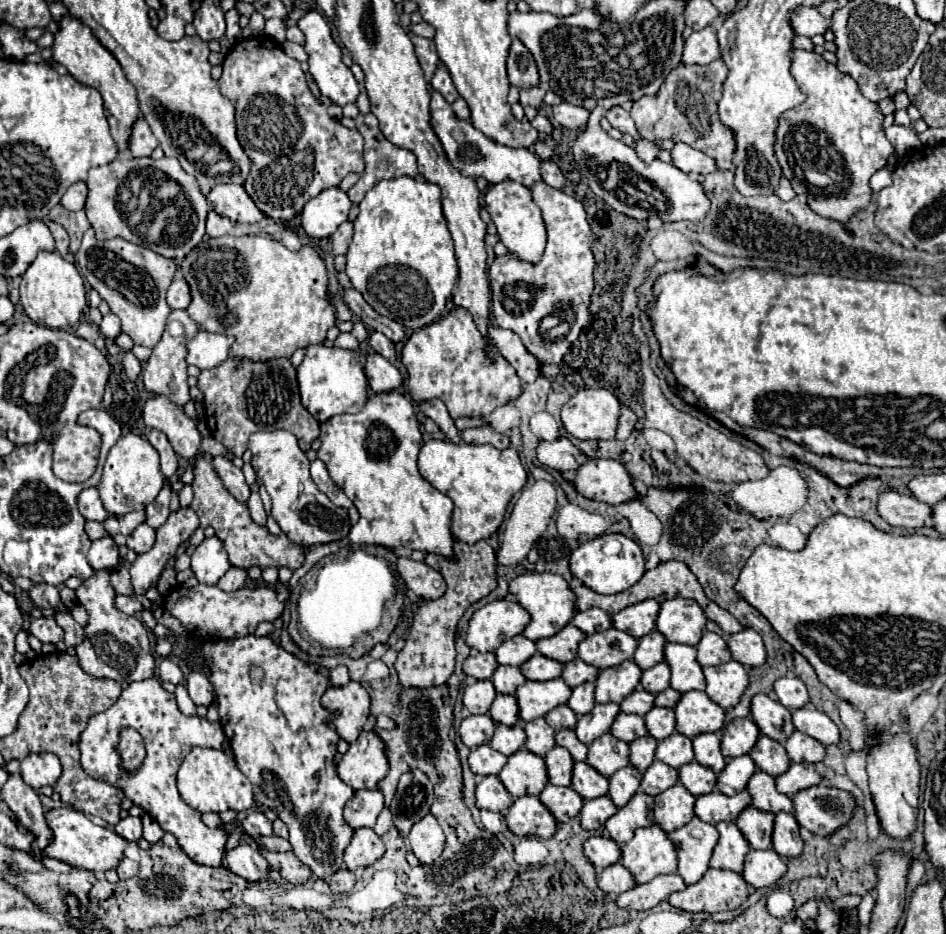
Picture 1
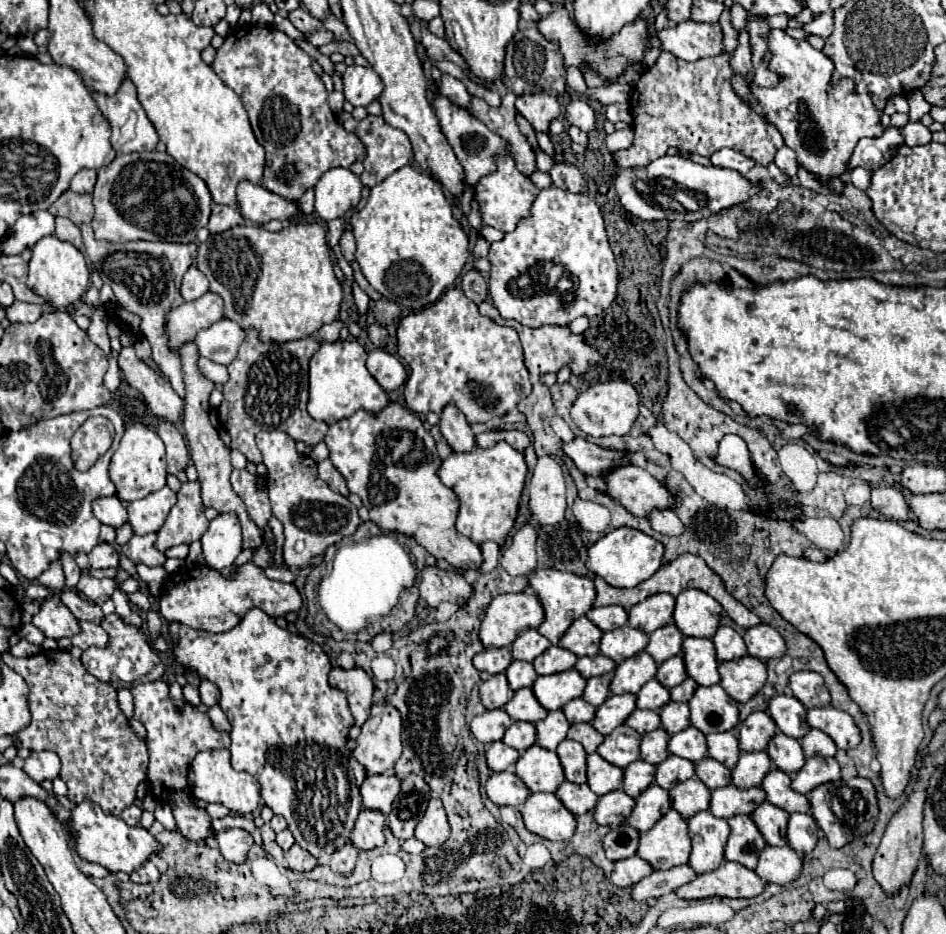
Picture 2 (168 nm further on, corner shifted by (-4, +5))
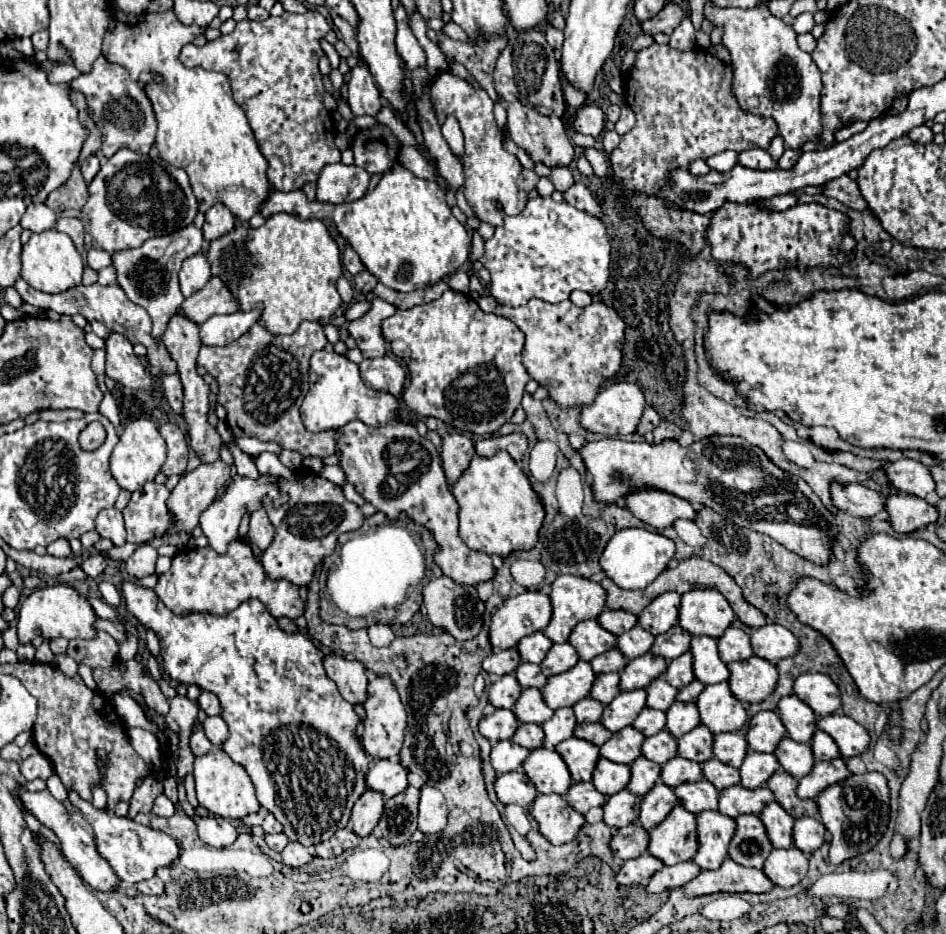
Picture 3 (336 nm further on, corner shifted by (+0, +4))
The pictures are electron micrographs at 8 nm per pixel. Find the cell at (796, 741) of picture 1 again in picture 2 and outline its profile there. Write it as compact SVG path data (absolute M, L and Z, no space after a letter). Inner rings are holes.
M810 729L802 739L800 739L802 747L804 747L804 755L806 757L834 757L836 755L836 743L820 729Z

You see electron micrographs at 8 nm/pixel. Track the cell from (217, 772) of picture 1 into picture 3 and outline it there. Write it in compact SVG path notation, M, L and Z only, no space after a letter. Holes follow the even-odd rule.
M212 748L212 752L198 756L194 760L192 776L196 782L196 798L208 812L222 818L244 818L252 812L258 812L260 804L256 800L256 790L248 772L240 764L234 764L222 748Z

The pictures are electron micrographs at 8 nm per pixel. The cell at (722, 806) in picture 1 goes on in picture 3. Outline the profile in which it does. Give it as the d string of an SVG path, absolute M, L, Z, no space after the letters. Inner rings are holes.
M740 784L730 786L720 792L718 798L718 812L726 814L730 818L736 818L740 814L760 814L766 804L774 802L772 792L768 786L760 786L756 790L746 790Z

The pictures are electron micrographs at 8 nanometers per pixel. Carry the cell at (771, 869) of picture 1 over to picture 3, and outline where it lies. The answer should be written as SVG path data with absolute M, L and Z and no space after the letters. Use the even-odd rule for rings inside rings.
M794 846L784 850L772 850L764 862L762 872L782 888L798 884L808 870L808 858Z

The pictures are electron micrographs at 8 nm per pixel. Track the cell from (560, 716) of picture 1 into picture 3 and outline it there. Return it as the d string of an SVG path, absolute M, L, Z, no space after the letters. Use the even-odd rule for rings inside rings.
M582 698L580 702L576 702L572 706L578 724L582 724L582 722L598 722L602 708L604 706L598 700L594 700L594 698Z

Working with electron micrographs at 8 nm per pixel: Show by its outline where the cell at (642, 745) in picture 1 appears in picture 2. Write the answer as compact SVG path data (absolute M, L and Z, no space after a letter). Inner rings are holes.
M660 727L656 731L650 731L642 735L642 751L640 757L652 765L662 763L670 753L668 753L668 739L670 735Z

